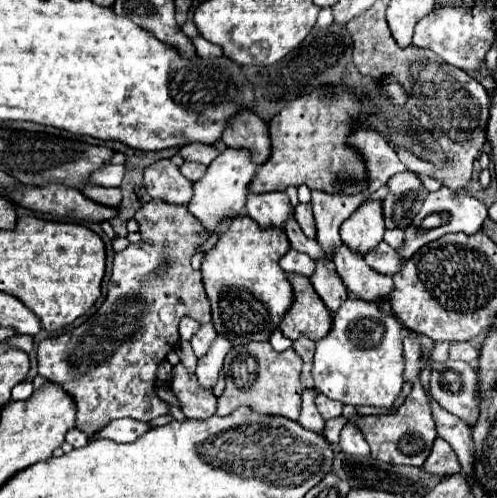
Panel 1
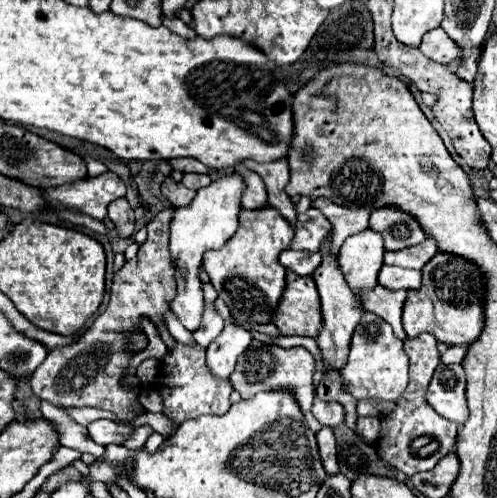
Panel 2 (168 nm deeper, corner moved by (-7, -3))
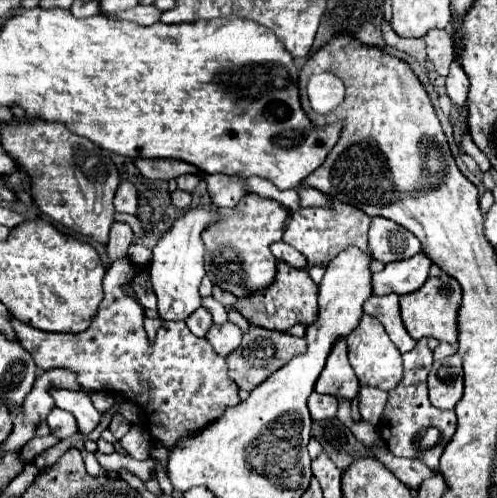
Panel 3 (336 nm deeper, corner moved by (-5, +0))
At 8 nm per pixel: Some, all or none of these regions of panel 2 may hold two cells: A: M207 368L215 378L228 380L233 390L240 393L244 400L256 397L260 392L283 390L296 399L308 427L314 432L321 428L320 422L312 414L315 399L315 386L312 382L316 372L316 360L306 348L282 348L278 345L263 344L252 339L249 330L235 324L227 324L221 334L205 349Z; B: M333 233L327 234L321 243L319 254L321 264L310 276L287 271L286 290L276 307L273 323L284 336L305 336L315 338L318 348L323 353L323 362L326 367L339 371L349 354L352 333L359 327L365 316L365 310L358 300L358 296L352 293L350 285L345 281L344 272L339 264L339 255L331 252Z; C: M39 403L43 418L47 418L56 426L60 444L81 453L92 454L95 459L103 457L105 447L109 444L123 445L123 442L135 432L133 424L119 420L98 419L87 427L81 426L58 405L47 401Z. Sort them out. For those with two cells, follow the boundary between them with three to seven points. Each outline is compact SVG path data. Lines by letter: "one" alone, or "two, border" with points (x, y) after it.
A: two, border (253, 339), (236, 359), (234, 369), (229, 378)
B: two, border (312, 275), (311, 277), (318, 292), (321, 314), (320, 331), (315, 338)
C: two, border (87, 427), (88, 436), (93, 441), (105, 446)

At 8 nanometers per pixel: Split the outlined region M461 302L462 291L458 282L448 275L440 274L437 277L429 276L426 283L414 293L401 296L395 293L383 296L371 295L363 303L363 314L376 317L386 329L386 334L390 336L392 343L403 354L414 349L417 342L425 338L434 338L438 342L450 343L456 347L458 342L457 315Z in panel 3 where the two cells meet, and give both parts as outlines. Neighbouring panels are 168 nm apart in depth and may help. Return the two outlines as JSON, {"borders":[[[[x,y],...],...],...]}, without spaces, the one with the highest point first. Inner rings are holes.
{"borders":[[[[445,274],[437,277],[429,276],[418,291],[399,296],[402,322],[410,337],[416,342],[425,338],[434,338],[438,342],[450,343],[456,347],[458,342],[457,315],[461,302],[461,287],[454,278]]],[[[395,293],[383,296],[371,295],[363,303],[363,314],[376,317],[382,323],[386,334],[390,336],[392,343],[401,354],[408,353],[417,345],[417,342],[410,337],[404,327],[400,313],[399,296]]]]}

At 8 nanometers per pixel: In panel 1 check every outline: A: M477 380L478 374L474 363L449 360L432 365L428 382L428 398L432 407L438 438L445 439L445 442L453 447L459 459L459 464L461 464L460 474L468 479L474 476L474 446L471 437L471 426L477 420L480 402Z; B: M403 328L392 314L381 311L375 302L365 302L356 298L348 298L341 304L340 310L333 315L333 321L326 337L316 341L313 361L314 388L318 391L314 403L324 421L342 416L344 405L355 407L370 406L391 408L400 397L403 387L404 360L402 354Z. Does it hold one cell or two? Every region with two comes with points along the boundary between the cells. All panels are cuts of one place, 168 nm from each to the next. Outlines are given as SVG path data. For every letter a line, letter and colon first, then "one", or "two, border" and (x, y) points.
A: two, border (429, 396), (443, 409), (454, 414), (470, 426)
B: two, border (318, 393), (321, 392), (330, 399), (344, 404)

